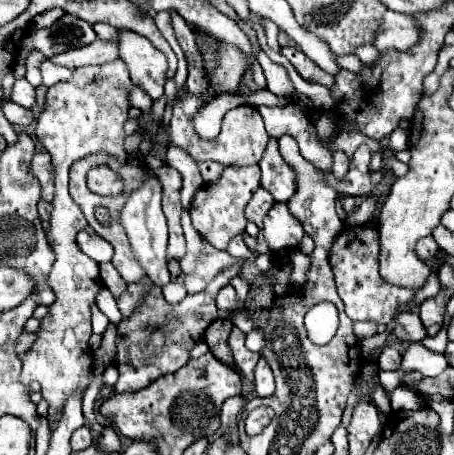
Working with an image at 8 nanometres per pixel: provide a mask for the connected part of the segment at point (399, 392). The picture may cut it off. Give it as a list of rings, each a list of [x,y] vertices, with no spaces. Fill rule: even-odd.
[[[398,386],[394,392],[388,392],[392,410],[420,410],[426,406],[426,402],[406,386]]]

